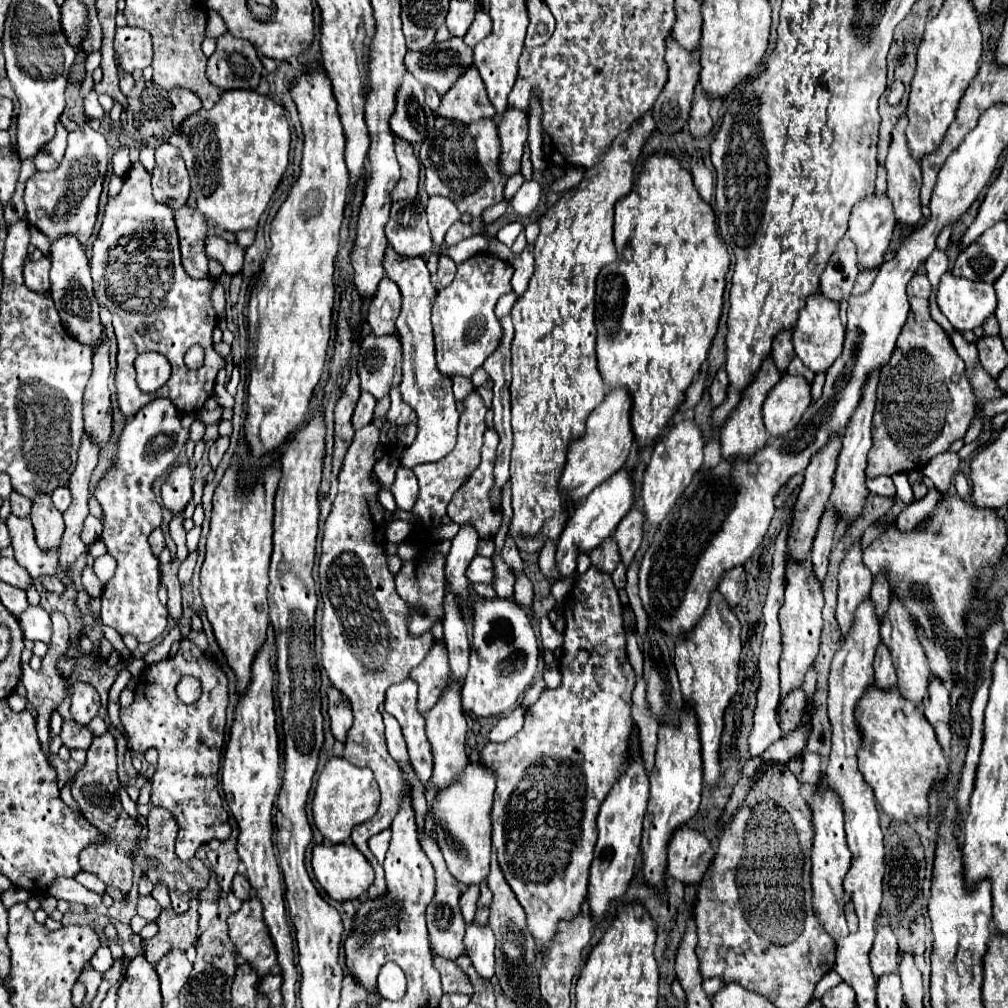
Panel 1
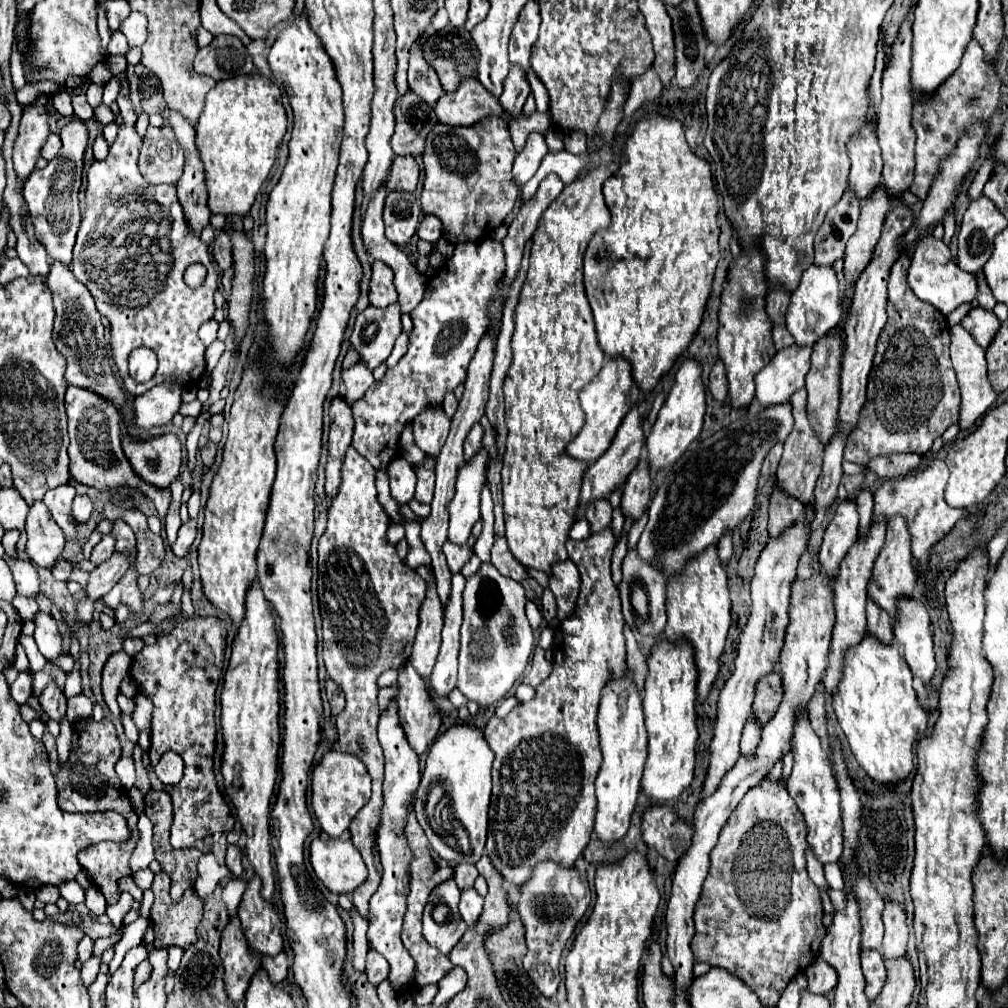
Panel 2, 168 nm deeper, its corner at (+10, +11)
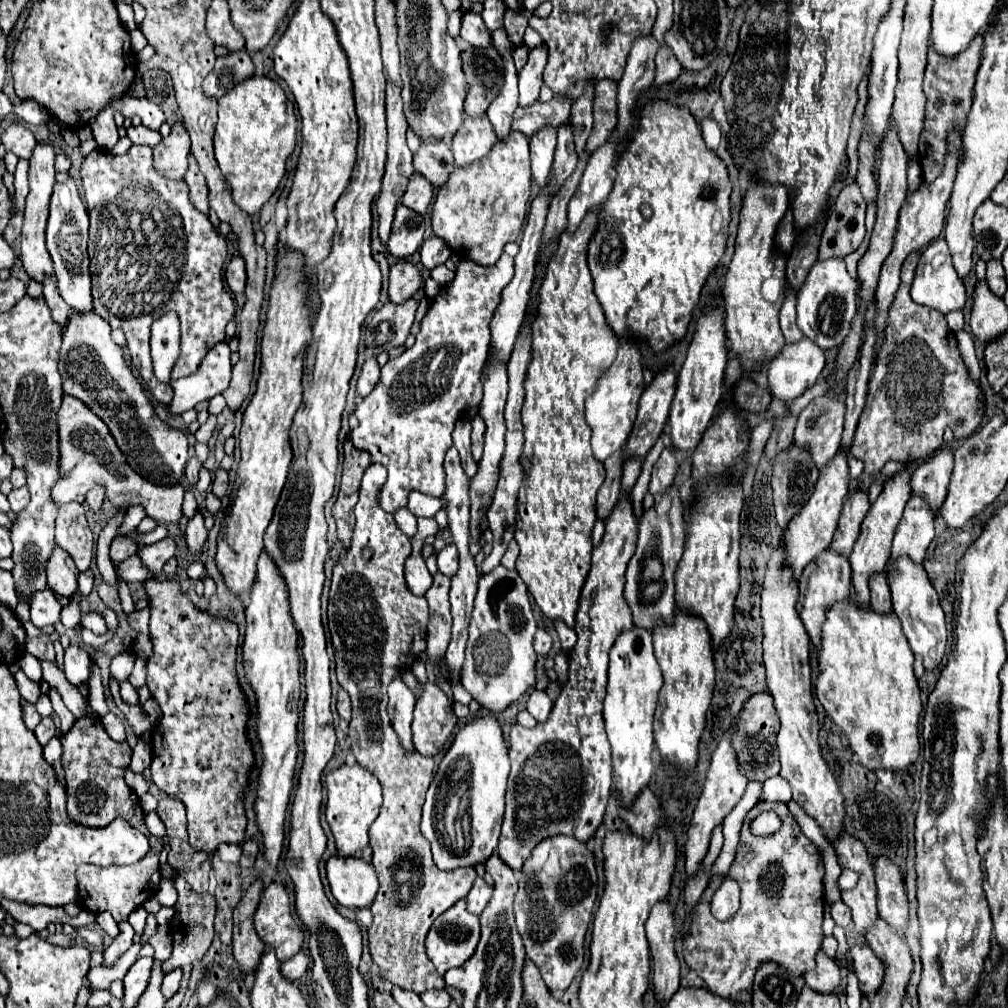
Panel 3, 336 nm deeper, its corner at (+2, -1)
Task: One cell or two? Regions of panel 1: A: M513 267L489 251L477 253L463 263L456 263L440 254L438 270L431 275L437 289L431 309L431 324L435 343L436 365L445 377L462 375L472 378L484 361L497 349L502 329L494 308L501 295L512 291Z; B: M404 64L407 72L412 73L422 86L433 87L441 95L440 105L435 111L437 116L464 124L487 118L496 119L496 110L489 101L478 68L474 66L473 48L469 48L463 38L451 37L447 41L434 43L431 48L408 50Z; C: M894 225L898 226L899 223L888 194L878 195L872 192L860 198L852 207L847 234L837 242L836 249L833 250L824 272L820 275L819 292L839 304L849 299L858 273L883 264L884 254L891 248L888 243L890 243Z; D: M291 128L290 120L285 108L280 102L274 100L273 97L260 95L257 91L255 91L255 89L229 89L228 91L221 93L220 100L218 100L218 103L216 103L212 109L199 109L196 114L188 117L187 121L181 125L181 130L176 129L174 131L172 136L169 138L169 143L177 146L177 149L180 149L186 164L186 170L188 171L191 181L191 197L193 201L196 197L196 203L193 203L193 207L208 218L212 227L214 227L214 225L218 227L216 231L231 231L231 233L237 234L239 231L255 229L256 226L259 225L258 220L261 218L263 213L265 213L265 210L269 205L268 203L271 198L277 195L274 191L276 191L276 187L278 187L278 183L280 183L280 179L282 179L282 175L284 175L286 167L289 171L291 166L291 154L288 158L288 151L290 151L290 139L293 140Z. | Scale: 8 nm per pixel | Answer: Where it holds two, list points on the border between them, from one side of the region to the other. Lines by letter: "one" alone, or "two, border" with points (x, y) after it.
A: two, border (457, 265), (452, 280), (444, 288), (437, 290)
B: two, border (473, 66), (457, 81), (441, 96)
C: two, border (847, 234), (855, 244), (856, 259), (860, 270)
D: one

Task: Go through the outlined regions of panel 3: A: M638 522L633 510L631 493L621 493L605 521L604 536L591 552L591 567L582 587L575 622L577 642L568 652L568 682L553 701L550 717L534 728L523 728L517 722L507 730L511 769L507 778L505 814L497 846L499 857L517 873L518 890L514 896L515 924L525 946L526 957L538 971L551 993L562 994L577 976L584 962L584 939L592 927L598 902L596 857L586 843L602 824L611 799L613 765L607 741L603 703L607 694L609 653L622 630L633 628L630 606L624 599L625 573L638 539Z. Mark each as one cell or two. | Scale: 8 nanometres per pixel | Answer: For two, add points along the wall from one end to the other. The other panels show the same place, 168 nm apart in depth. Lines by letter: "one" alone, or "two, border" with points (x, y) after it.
A: two, border (586, 842), (579, 840), (573, 834), (557, 833), (545, 837), (531, 850), (516, 872)

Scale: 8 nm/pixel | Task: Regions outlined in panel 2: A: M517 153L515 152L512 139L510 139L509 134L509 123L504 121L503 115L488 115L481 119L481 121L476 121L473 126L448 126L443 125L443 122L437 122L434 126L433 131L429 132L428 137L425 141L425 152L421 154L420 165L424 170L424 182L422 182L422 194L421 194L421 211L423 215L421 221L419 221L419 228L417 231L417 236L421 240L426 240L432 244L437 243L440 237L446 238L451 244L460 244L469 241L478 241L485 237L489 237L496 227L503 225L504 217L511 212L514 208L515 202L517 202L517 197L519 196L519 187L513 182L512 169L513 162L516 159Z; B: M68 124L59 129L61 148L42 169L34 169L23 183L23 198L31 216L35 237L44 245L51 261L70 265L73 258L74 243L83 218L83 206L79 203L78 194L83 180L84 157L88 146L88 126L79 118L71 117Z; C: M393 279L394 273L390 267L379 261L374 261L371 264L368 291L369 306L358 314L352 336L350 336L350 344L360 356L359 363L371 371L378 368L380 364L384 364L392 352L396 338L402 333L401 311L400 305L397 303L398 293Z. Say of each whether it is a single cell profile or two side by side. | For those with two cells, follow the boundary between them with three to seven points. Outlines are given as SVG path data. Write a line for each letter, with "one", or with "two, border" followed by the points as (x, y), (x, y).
A: two, border (423, 213), (429, 212), (441, 222), (443, 236)
B: one
C: two, border (396, 303), (385, 307), (369, 305)

